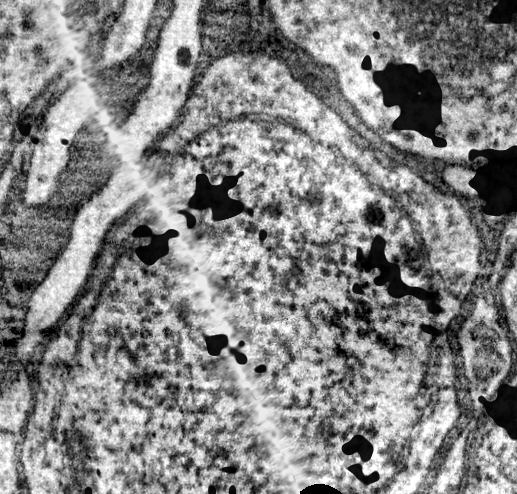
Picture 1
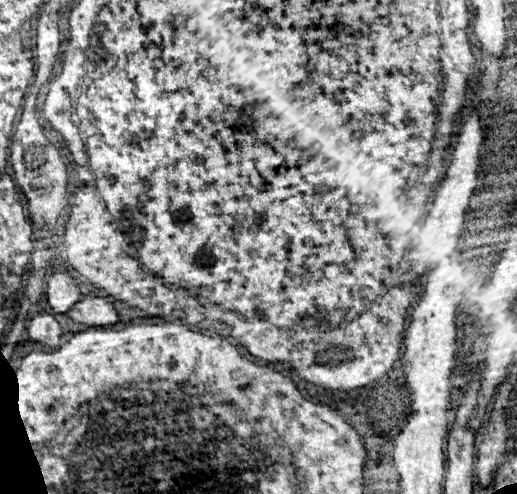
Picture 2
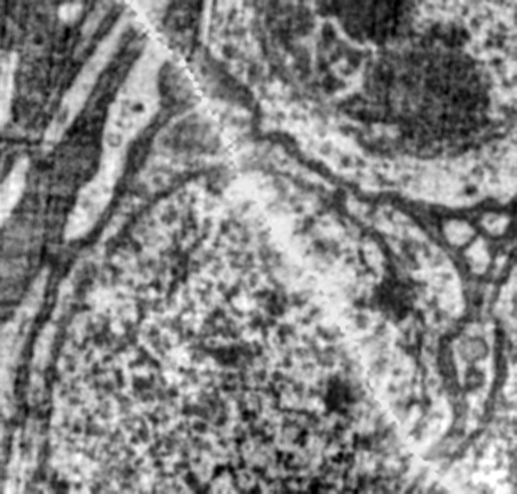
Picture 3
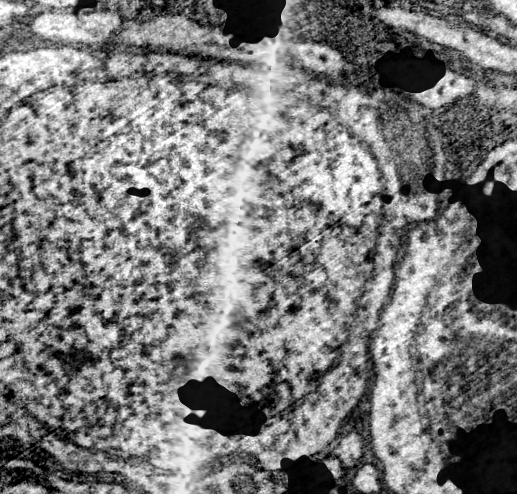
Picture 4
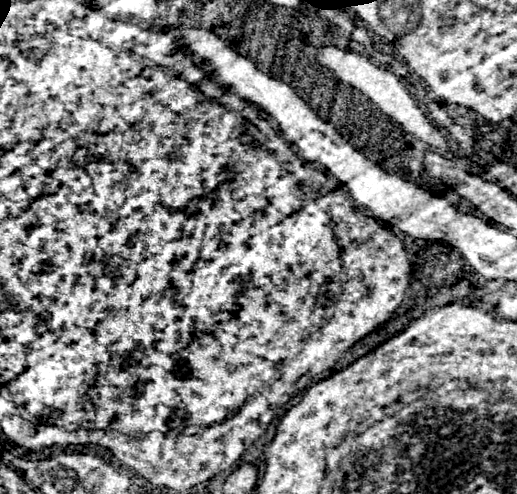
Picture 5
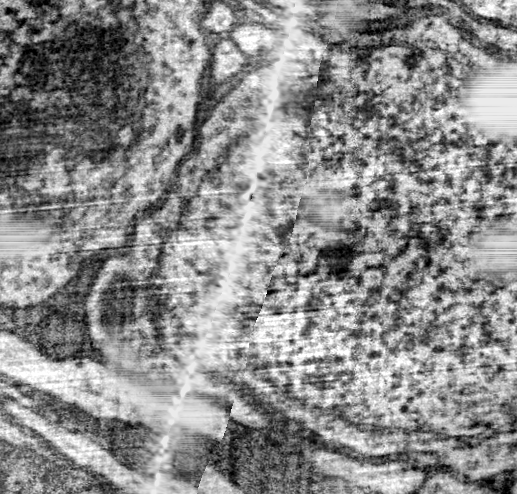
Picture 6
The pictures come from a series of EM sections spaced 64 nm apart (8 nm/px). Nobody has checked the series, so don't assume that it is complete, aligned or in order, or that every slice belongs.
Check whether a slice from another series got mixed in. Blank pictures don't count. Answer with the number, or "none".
none

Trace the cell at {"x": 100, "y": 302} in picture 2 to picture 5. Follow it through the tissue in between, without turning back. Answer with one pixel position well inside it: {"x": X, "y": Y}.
{"x": 238, "y": 488}

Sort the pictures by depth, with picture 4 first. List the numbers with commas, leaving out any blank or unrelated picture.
4, 3, 6, 2, 5, 1

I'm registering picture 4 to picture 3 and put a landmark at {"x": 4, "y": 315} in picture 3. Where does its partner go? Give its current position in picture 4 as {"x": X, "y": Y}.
{"x": 193, "y": 20}

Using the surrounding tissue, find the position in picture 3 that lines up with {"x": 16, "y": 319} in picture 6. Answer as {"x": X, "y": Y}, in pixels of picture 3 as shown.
{"x": 191, "y": 19}

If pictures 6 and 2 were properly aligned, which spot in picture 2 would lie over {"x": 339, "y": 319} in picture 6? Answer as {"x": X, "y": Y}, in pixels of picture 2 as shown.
{"x": 347, "y": 123}

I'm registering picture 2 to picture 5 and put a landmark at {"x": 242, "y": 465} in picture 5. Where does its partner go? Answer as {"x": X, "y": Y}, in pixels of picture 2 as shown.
{"x": 120, "y": 311}

